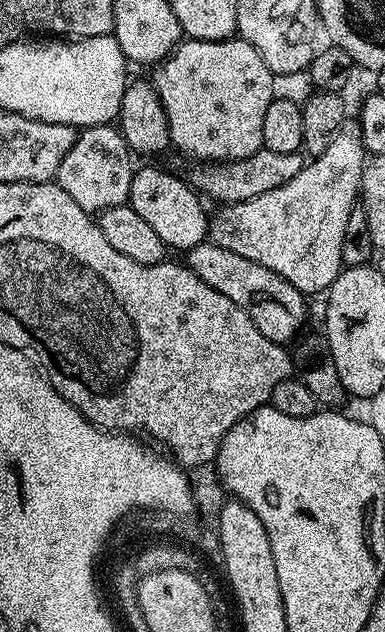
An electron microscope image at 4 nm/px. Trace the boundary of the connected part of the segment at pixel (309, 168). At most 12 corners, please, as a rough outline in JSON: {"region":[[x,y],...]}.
{"region":[[345,119],[286,186],[217,207],[207,239],[327,293],[358,204]]}

